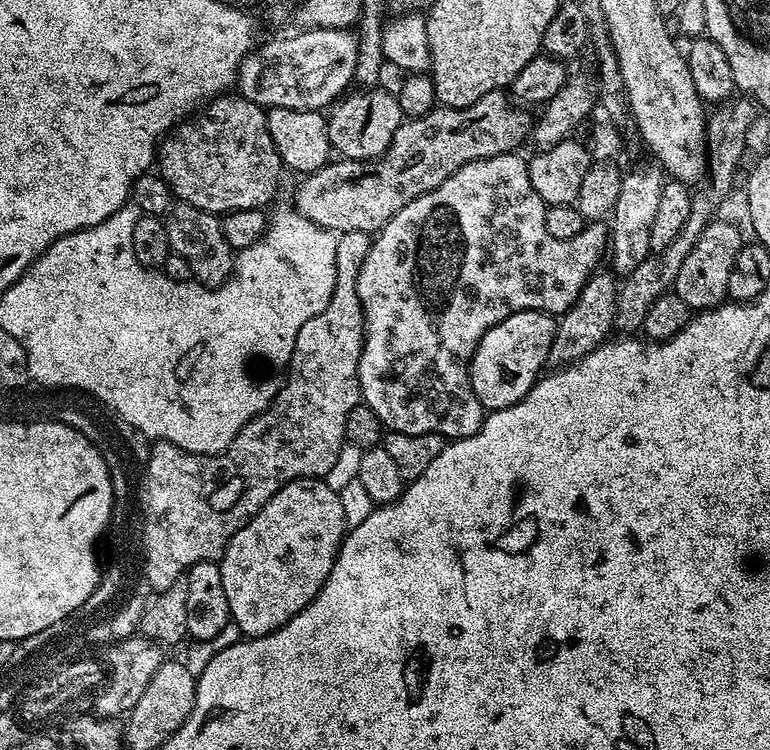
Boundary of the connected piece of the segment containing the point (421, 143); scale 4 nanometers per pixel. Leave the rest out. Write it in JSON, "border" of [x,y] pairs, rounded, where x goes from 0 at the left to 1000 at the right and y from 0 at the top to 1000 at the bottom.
{"border":[[[653,121],[631,125],[621,136],[604,144],[579,144],[568,141],[551,155],[536,155],[526,159],[517,168],[506,195],[490,213],[438,212],[427,216],[412,229],[401,229],[384,251],[384,272],[382,281],[392,285],[414,304],[427,304],[434,311],[475,309],[487,312],[522,280],[522,275],[532,275],[548,259],[574,248],[579,237],[584,237],[601,221],[617,213],[630,213],[638,208],[652,208],[670,200],[682,185],[687,185],[692,172],[692,156],[686,156],[679,143],[671,141]]]}

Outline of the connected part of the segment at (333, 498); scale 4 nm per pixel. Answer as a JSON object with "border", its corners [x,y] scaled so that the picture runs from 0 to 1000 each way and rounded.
{"border":[[[401,637],[397,640],[378,640],[374,645],[365,645],[362,653],[345,669],[345,675],[340,675],[336,685],[327,693],[322,693],[319,701],[314,701],[314,707],[309,707],[309,712],[304,712],[304,717],[296,720],[294,733],[283,748],[288,760],[288,783],[294,785],[294,803],[299,803],[300,828],[312,836],[313,844],[322,851],[344,848],[352,843],[361,841],[370,829],[377,824],[382,824],[382,819],[391,816],[418,787],[418,781],[434,755],[436,739],[442,733],[442,727],[448,713],[448,693],[445,691],[444,673],[440,669],[440,659],[425,643],[416,637]]]}

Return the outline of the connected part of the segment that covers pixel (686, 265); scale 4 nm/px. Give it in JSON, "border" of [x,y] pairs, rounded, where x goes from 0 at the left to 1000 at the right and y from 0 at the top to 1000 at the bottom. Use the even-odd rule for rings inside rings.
{"border":[[[926,292],[925,297],[917,301],[917,307],[912,307],[906,323],[901,323],[901,331],[896,333],[896,339],[891,339],[881,360],[875,387],[896,413],[931,409],[942,404],[945,392],[948,360],[961,337],[964,316],[953,300],[935,292]]]}

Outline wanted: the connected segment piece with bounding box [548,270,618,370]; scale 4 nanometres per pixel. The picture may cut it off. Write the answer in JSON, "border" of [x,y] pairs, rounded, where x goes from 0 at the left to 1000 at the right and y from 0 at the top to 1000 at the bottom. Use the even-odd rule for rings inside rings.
{"border":[[[775,360],[756,381],[756,392],[722,427],[722,444],[714,456],[712,485],[726,493],[739,485],[751,485],[771,465],[779,463],[796,447],[800,431],[800,391],[803,373],[794,361]]]}

